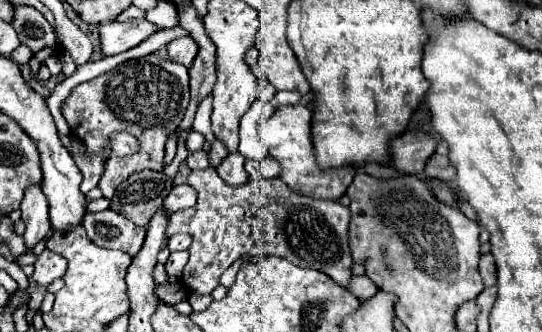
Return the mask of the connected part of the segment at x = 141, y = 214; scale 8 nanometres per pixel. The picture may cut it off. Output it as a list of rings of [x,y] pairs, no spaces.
[[[139,171],[125,179],[111,197],[109,209],[125,215],[137,225],[147,225],[159,211],[163,197],[171,191],[173,181],[163,171]]]

